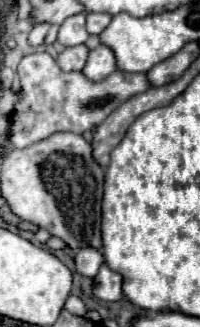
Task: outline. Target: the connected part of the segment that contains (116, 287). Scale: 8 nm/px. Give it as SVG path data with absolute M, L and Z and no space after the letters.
M106 263L94 277L92 291L102 301L120 301L122 299L122 275L112 271Z

